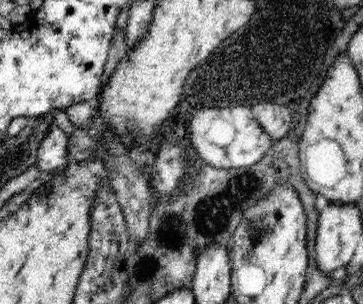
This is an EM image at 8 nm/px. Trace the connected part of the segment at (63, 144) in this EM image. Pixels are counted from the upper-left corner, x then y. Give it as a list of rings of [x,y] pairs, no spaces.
[[[53,127],[38,147],[36,165],[47,172],[64,172],[70,164],[69,142],[67,134]]]

